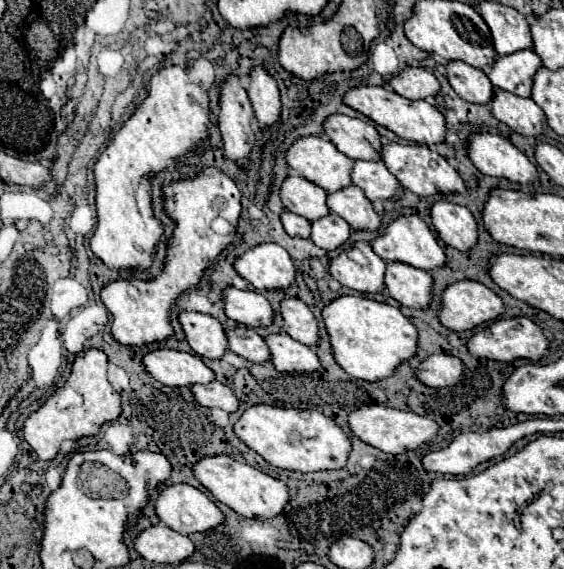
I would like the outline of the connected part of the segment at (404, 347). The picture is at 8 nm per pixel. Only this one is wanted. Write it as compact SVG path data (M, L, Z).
M343 295L323 309L323 319L325 319L327 333L331 337L331 347L337 363L355 379L363 379L363 381L387 379L395 373L395 369L403 361L409 361L417 353L417 329L397 307L377 303L361 295Z

